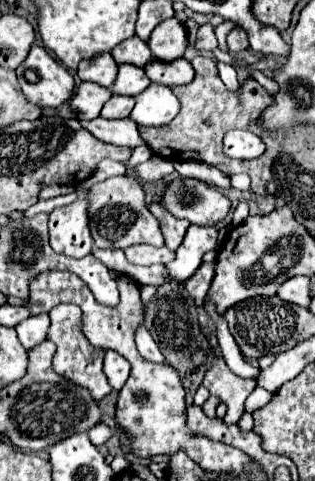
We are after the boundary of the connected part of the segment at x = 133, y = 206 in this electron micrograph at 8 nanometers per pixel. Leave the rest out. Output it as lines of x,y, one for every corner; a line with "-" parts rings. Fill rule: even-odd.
114,176
90,188
90,230
98,248
128,248
134,244
162,246
164,238
158,220
144,202
144,190
130,176

